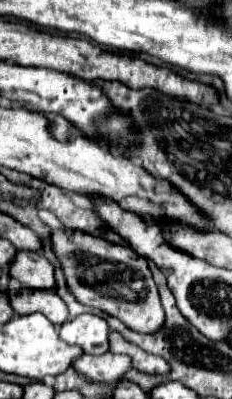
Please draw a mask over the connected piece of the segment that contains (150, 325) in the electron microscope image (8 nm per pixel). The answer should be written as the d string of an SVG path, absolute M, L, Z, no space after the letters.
M56 231L56 233L52 233L52 245L62 263L62 271L66 275L68 289L82 305L96 307L96 309L120 319L128 329L132 329L136 333L156 333L160 329L160 325L164 325L164 309L160 303L156 283L152 279L146 259L140 257L134 249L114 245L102 237L94 237L94 235L80 233L80 231Z

